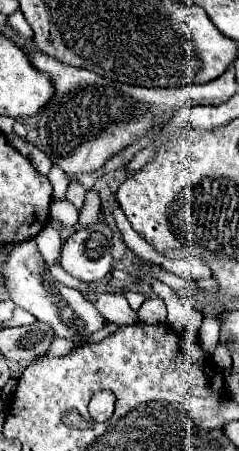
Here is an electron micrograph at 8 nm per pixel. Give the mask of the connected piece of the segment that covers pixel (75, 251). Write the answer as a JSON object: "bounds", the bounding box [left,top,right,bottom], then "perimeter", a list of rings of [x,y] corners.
{"bounds":[61,229,113,283],"perimeter":[[[95,229],[75,231],[63,243],[61,267],[83,283],[101,281],[113,269],[109,241]]]}

